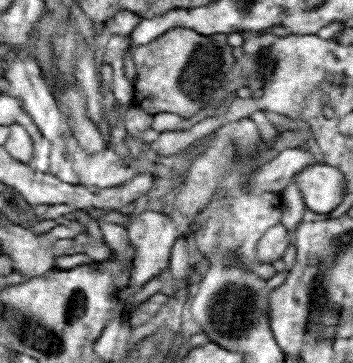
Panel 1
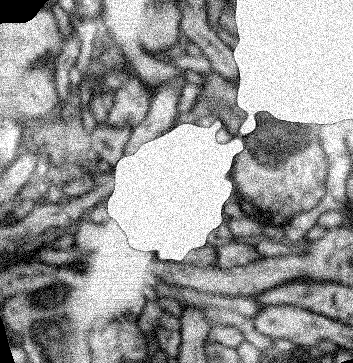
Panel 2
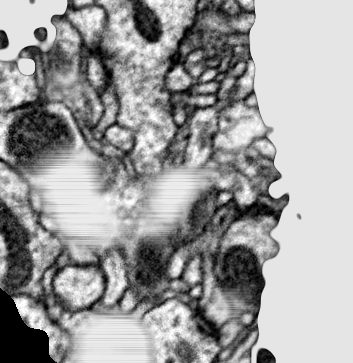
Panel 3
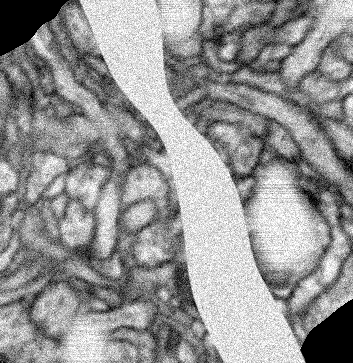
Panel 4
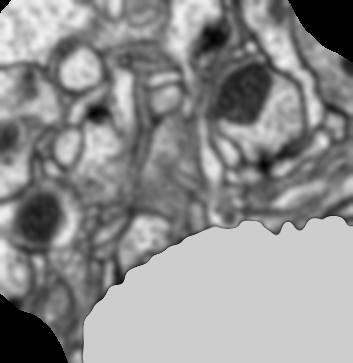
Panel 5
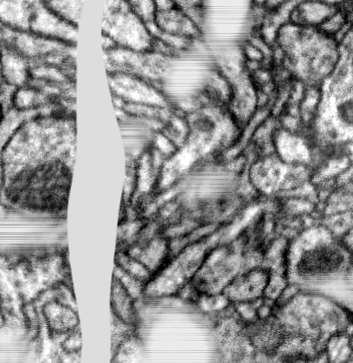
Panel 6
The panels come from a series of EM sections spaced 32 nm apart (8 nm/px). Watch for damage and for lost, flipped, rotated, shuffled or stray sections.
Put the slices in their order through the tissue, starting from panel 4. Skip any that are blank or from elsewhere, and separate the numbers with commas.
4, 2, 6, 5, 1, 3

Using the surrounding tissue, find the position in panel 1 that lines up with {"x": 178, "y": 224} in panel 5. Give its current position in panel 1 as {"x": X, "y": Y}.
{"x": 141, "y": 206}

